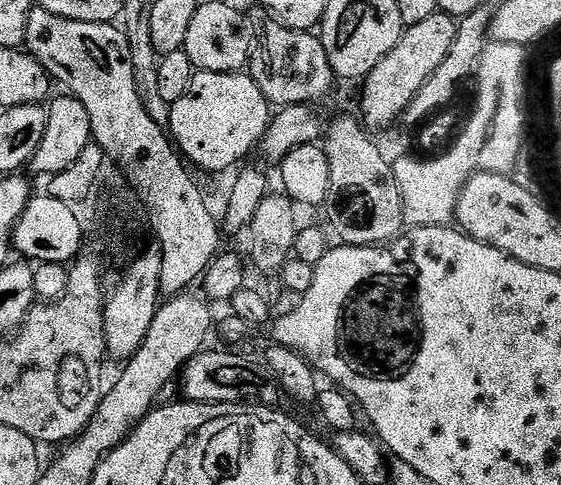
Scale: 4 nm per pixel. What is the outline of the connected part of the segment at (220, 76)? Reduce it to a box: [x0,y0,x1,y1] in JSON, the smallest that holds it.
[168,71,269,172]

